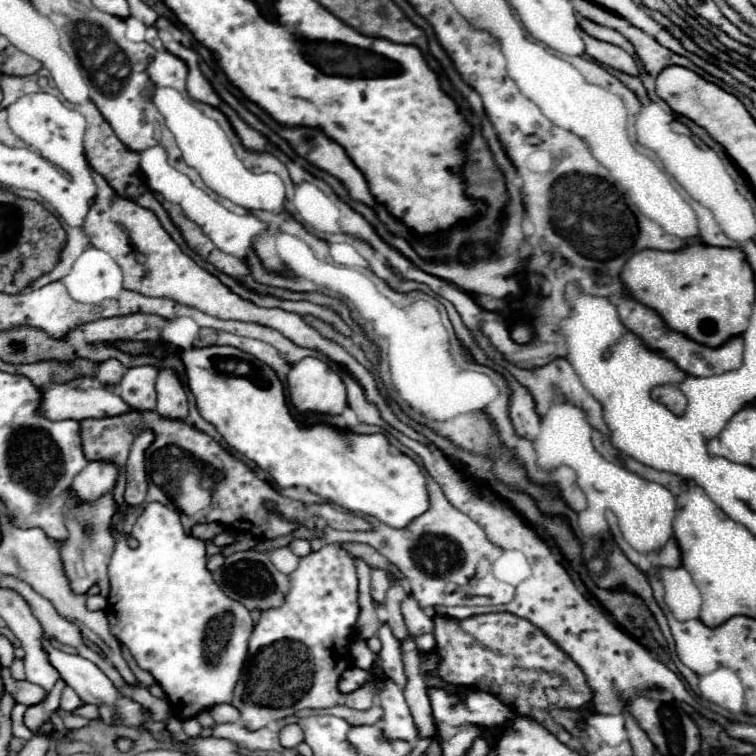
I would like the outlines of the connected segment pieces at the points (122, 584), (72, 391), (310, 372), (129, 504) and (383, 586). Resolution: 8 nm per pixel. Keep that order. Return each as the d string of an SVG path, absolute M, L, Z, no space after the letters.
M147 503L131 535L139 541L139 547L131 549L125 539L119 539L109 563L111 595L105 611L111 633L131 651L139 667L149 671L163 687L175 717L185 721L219 703L231 703L239 671L243 669L243 661L247 657L247 639L253 631L251 613L241 603L223 595L223 591L215 585L205 567L205 541L183 531L175 509L161 503Z
M47 385L41 387L43 403L39 411L51 421L63 419L89 419L89 417L113 417L131 411L131 407L119 397L117 391L107 391L107 387L77 389L73 385Z
M305 357L303 361L295 363L289 371L287 387L289 387L289 401L301 415L309 415L309 413L341 415L343 409L347 407L345 385L343 385L341 377L325 361L321 361L317 357Z
M145 431L137 435L131 455L127 459L127 487L125 487L125 507L133 509L145 501L147 495L147 477L145 477L145 461L143 453L147 445L153 441L153 433Z
M373 569L373 571L371 571L371 597L373 597L373 601L375 601L379 607L383 607L387 587L389 587L387 573L385 573L385 571L379 571L379 569Z

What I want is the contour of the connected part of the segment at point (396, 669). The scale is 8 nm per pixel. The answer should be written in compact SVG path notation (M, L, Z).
M383 623L379 627L377 633L379 641L381 641L381 651L379 651L379 661L381 667L385 671L385 675L389 679L393 679L401 689L405 687L405 675L403 675L403 663L401 663L401 645L399 641L393 637L391 629L387 627L387 623Z

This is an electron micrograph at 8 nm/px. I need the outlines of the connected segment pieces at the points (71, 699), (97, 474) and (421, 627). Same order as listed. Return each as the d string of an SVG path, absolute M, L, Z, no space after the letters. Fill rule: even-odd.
M67 687L67 689L63 689L61 705L59 705L63 711L73 711L73 709L75 709L75 707L79 707L81 703L83 703L83 701L77 697L77 693L75 693L73 689L69 689L69 687Z
M91 461L87 467L75 477L73 491L79 499L99 499L113 489L117 477L117 467L103 461Z
M407 595L405 601L401 603L401 613L403 613L403 619L405 619L405 625L411 633L411 637L421 637L425 633L431 633L433 631L433 621L431 617L427 617L421 607L417 605L417 601Z

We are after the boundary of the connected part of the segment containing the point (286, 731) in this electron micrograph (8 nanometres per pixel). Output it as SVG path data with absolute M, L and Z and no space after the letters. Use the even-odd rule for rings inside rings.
M287 725L287 727L281 729L279 739L281 739L281 747L295 749L303 741L303 731L301 731L299 725Z

